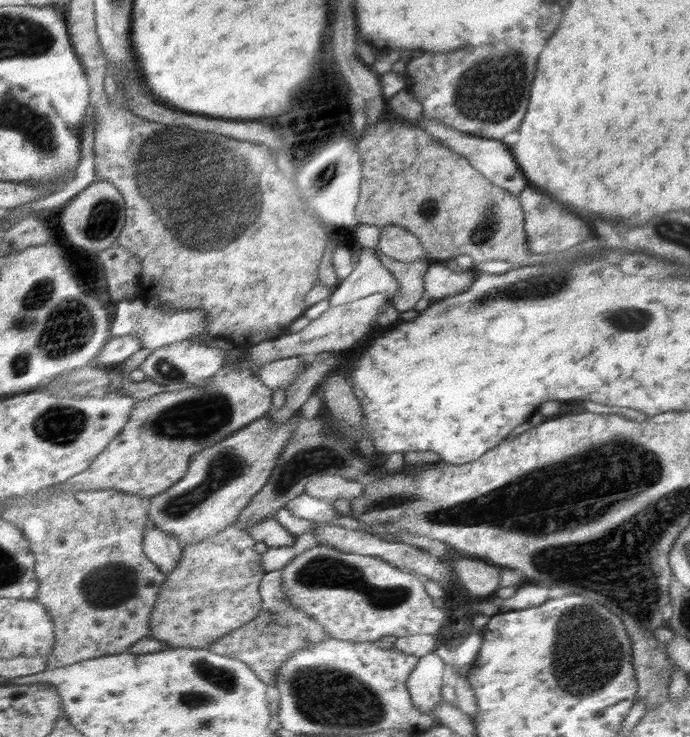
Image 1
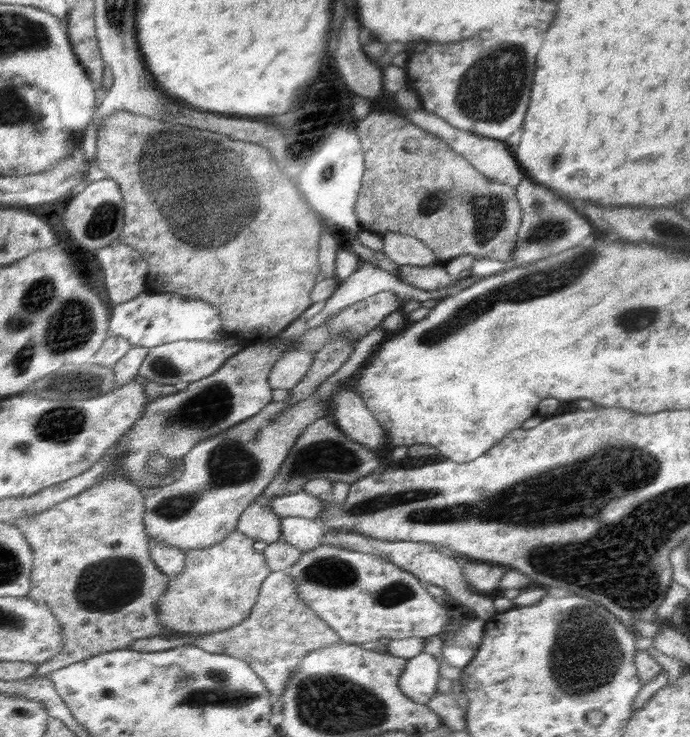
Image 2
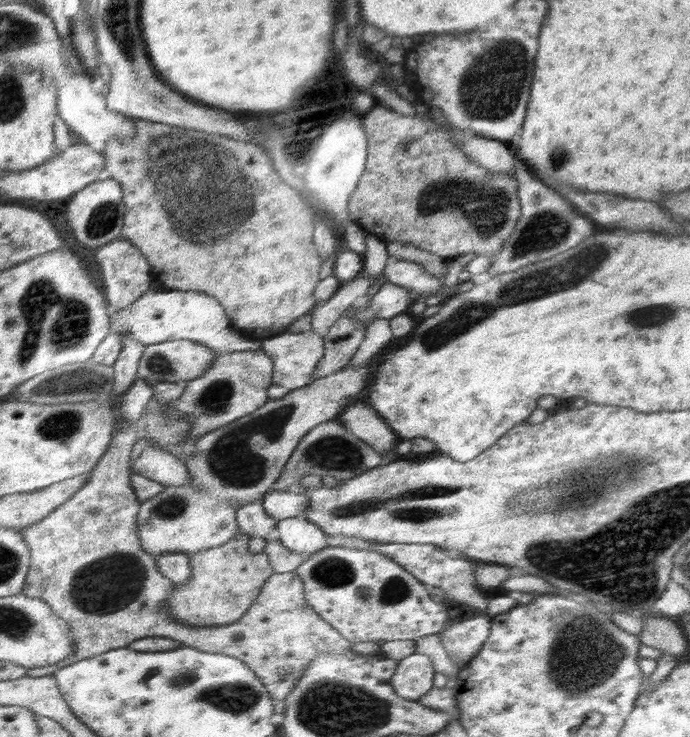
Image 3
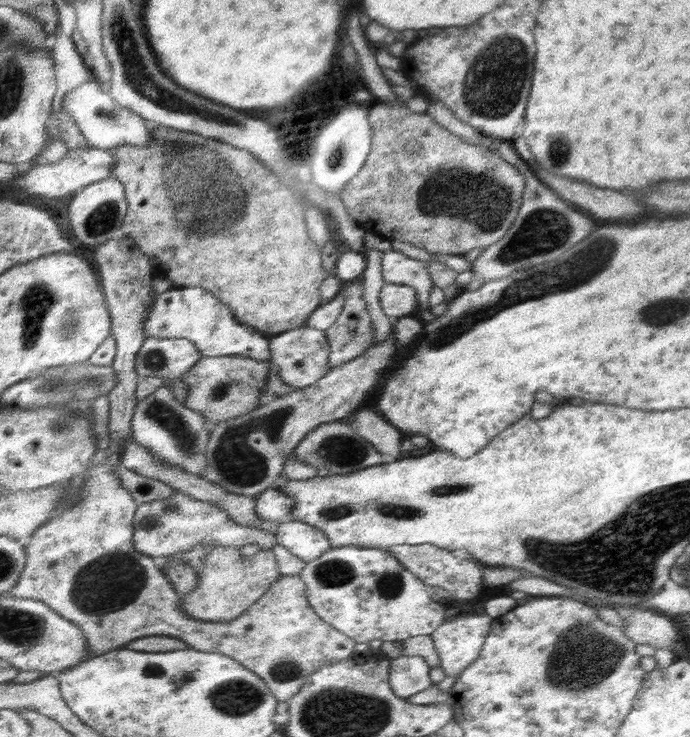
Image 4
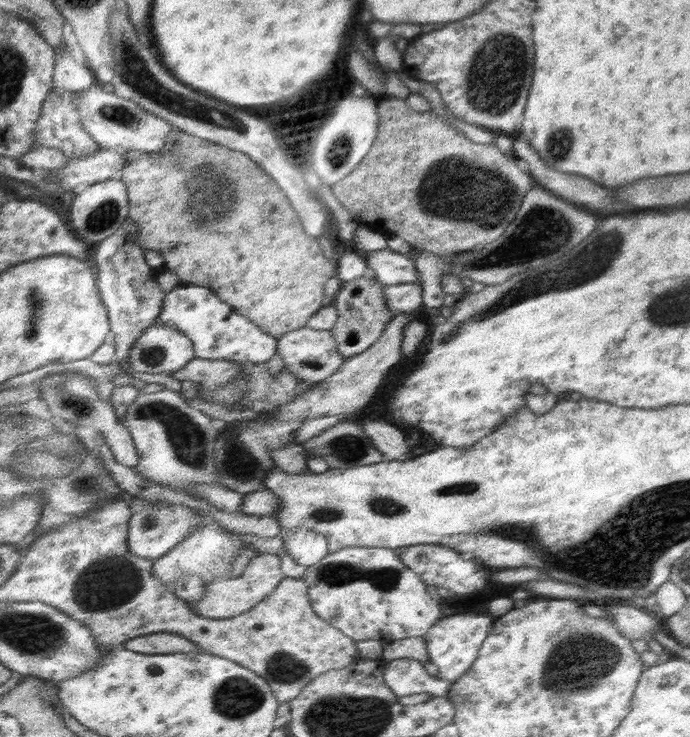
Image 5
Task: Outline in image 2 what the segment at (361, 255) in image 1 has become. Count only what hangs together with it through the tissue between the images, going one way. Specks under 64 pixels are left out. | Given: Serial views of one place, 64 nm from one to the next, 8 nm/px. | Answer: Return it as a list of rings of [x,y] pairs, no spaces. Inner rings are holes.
[[[360,260],[359,267],[356,269],[356,272],[352,274],[350,277],[346,278],[346,280],[341,281],[338,289],[328,298],[326,304],[324,304],[324,308],[316,314],[316,316],[312,316],[310,320],[307,320],[306,325],[310,328],[318,328],[324,321],[328,321],[330,317],[334,317],[334,315],[338,315],[340,311],[344,311],[346,307],[359,302],[360,300],[364,300],[373,296],[374,294],[378,294],[380,292],[392,292],[392,296],[396,296],[396,298],[401,300],[417,300],[419,304],[421,304],[425,300],[430,299],[444,299],[448,296],[454,296],[454,294],[458,294],[458,292],[462,292],[467,287],[472,284],[471,280],[464,280],[458,284],[453,286],[448,286],[439,291],[428,291],[421,290],[420,288],[415,288],[414,286],[404,285],[404,282],[398,280],[394,275],[390,274],[386,270],[382,270],[376,264],[368,261]]]

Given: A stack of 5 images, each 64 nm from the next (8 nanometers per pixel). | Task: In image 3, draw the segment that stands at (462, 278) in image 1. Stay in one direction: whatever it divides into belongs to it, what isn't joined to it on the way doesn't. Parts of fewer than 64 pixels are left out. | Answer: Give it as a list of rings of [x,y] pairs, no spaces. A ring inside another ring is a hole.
[[[393,256],[388,257],[383,274],[390,284],[414,290],[420,297],[424,297],[424,295],[428,297],[428,295],[436,293],[446,281],[444,277],[430,275],[417,262],[398,260]]]

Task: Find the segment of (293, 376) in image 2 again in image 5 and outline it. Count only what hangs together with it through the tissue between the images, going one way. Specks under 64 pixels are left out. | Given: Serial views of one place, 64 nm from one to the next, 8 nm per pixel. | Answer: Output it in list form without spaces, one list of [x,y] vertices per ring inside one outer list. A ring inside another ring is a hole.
[[[308,326],[294,330],[276,340],[276,354],[288,369],[302,383],[318,383],[336,372],[345,359],[336,350],[336,340],[330,331],[314,330]]]

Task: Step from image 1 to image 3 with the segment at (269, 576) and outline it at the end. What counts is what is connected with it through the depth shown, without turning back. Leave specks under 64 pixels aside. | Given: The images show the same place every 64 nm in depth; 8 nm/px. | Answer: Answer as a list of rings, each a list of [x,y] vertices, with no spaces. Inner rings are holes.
[[[120,426],[114,429],[109,447],[104,452],[106,459],[101,460],[89,474],[87,481],[64,504],[55,508],[40,522],[20,530],[29,545],[32,559],[29,564],[28,578],[22,592],[27,597],[42,599],[71,628],[73,653],[66,660],[53,664],[31,668],[25,676],[40,678],[51,675],[63,666],[79,660],[98,656],[102,653],[128,647],[135,640],[150,637],[166,637],[182,645],[194,647],[202,652],[224,653],[241,660],[251,668],[275,700],[285,700],[291,694],[294,685],[302,678],[309,664],[319,654],[335,652],[340,654],[354,644],[344,638],[331,624],[328,624],[307,603],[304,598],[303,582],[295,572],[273,575],[264,583],[252,606],[232,624],[197,627],[171,619],[167,598],[173,593],[174,584],[157,567],[155,557],[141,547],[137,533],[137,514],[141,502],[136,498],[131,485],[132,459],[134,450],[143,436],[140,427]]]

